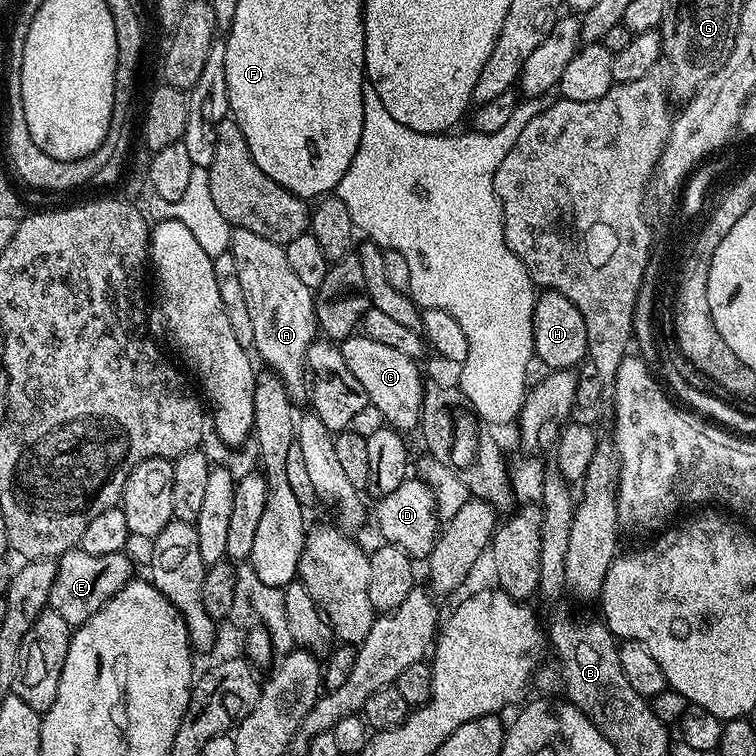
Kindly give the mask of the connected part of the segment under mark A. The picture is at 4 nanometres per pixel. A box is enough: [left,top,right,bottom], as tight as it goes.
[230,228,318,401]

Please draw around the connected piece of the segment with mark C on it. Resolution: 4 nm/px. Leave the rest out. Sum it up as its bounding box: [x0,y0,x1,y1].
[339,334,426,434]

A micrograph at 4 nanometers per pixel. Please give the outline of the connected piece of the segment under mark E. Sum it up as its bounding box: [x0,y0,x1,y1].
[48,547,134,626]

